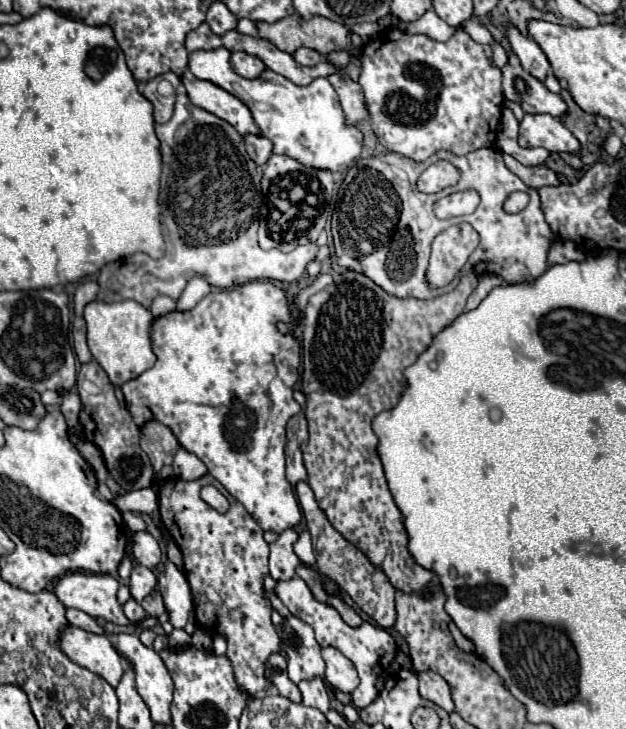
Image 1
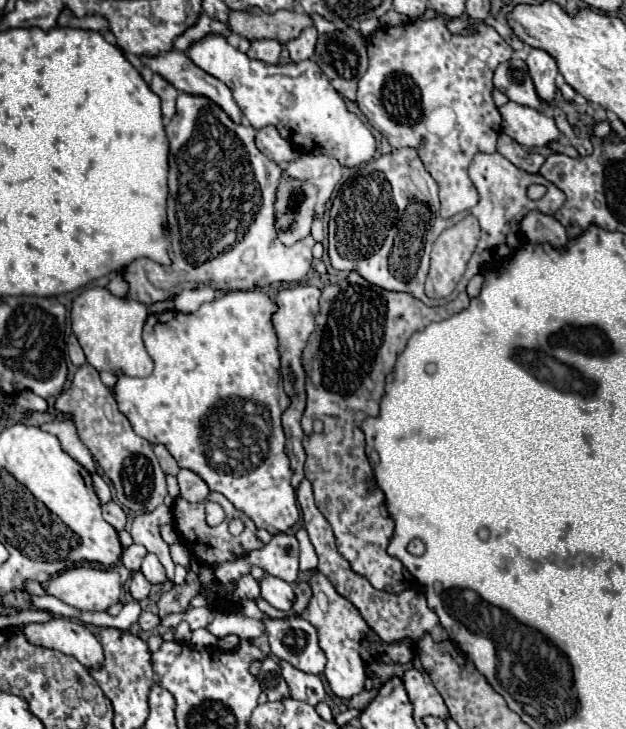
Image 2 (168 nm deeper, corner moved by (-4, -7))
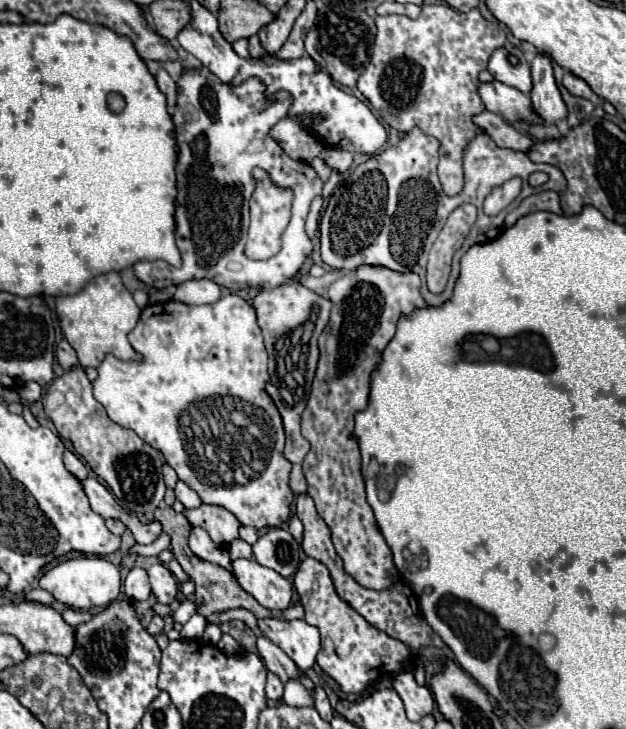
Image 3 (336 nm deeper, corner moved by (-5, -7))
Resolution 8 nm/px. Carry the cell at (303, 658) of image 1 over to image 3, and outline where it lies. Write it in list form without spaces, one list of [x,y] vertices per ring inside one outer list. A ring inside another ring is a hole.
[[[263,618],[257,620],[257,626],[263,636],[277,644],[303,672],[313,668],[317,654],[321,650],[319,630],[305,620],[277,620]]]

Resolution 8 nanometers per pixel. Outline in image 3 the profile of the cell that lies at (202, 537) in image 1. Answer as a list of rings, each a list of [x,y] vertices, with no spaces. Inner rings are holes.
[[[201,504],[199,508],[193,508],[193,510],[185,508],[183,514],[191,526],[205,528],[209,532],[211,540],[221,548],[227,548],[233,540],[239,538],[241,522],[235,518],[235,514],[231,514],[229,510],[225,510],[221,506]]]

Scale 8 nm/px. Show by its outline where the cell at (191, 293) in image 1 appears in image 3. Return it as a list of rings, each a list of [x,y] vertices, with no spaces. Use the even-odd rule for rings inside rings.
[[[189,280],[177,286],[175,292],[175,300],[183,302],[183,304],[212,304],[221,297],[221,289],[211,280]]]

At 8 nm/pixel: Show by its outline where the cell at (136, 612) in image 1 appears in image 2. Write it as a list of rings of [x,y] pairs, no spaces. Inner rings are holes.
[[[144,612],[144,614],[140,616],[138,624],[140,624],[140,628],[142,628],[142,630],[154,630],[154,628],[158,628],[160,618],[158,618],[156,614],[152,614],[152,612]]]

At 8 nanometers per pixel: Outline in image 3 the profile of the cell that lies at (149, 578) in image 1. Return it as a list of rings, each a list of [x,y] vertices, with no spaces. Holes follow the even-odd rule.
[[[131,568],[123,586],[125,586],[127,598],[133,600],[133,602],[147,600],[149,594],[151,594],[151,588],[149,588],[149,582],[147,582],[147,572],[143,568]]]

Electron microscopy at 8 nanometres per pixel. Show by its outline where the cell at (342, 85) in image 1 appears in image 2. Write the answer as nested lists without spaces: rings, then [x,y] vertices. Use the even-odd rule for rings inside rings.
[[[346,26],[342,30],[334,30],[330,34],[320,34],[314,50],[314,60],[322,68],[322,72],[328,76],[330,84],[348,100],[356,100],[356,86],[362,74],[366,72],[368,66],[368,56],[366,56],[366,38],[362,36],[360,30]]]

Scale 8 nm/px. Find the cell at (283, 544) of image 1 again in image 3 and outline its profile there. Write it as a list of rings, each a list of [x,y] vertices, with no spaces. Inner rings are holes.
[[[271,528],[267,534],[259,536],[253,544],[253,556],[261,566],[275,570],[283,578],[291,578],[301,562],[299,544],[285,528]]]

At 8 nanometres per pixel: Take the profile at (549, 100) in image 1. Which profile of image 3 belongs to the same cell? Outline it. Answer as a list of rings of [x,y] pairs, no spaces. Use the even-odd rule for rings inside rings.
[[[507,42],[507,46],[495,50],[489,60],[487,68],[495,80],[517,88],[523,94],[531,92],[531,74],[529,74],[529,64],[519,48]]]

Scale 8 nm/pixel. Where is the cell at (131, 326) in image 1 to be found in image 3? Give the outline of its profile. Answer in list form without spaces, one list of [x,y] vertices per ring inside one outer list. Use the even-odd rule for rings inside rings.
[[[107,272],[95,276],[73,296],[57,298],[57,314],[65,338],[77,350],[79,364],[83,368],[97,368],[107,354],[113,354],[119,360],[141,360],[143,356],[135,352],[127,340],[127,334],[135,328],[141,308],[135,304],[131,292],[121,284],[117,272]]]

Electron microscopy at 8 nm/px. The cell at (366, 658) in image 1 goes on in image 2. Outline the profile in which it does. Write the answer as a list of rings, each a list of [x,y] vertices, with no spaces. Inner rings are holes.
[[[266,574],[260,582],[260,596],[274,604],[274,608],[288,612],[292,608],[294,602],[294,594],[292,594],[292,586],[280,578],[274,578],[270,574]]]

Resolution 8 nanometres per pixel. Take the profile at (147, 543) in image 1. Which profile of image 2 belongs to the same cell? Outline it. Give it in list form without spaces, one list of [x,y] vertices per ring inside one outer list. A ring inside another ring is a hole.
[[[148,554],[142,562],[142,568],[140,572],[146,576],[146,580],[150,584],[162,584],[166,580],[166,574],[164,574],[164,566],[160,564],[160,560],[154,556],[154,554]]]

